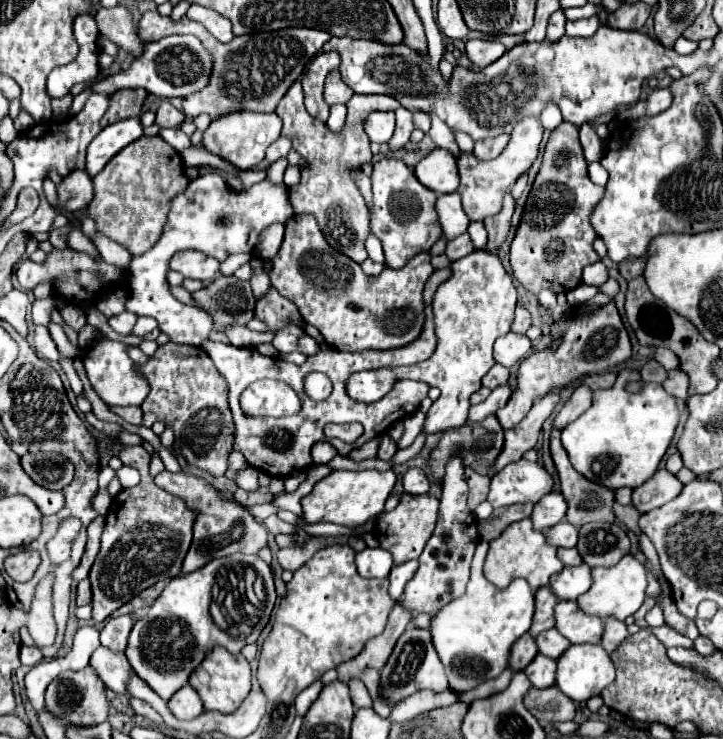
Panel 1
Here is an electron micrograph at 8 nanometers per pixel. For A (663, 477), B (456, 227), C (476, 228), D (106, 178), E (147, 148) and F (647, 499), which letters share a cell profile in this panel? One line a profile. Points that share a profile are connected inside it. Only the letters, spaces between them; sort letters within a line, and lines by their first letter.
A F
B
C
D E

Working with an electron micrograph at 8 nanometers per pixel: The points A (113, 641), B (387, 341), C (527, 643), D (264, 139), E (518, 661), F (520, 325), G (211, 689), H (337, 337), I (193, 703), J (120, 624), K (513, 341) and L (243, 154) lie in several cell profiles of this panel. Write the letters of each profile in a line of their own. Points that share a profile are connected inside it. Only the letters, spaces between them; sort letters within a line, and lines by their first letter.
A J
B H
C E
D L
F
G
I
K

